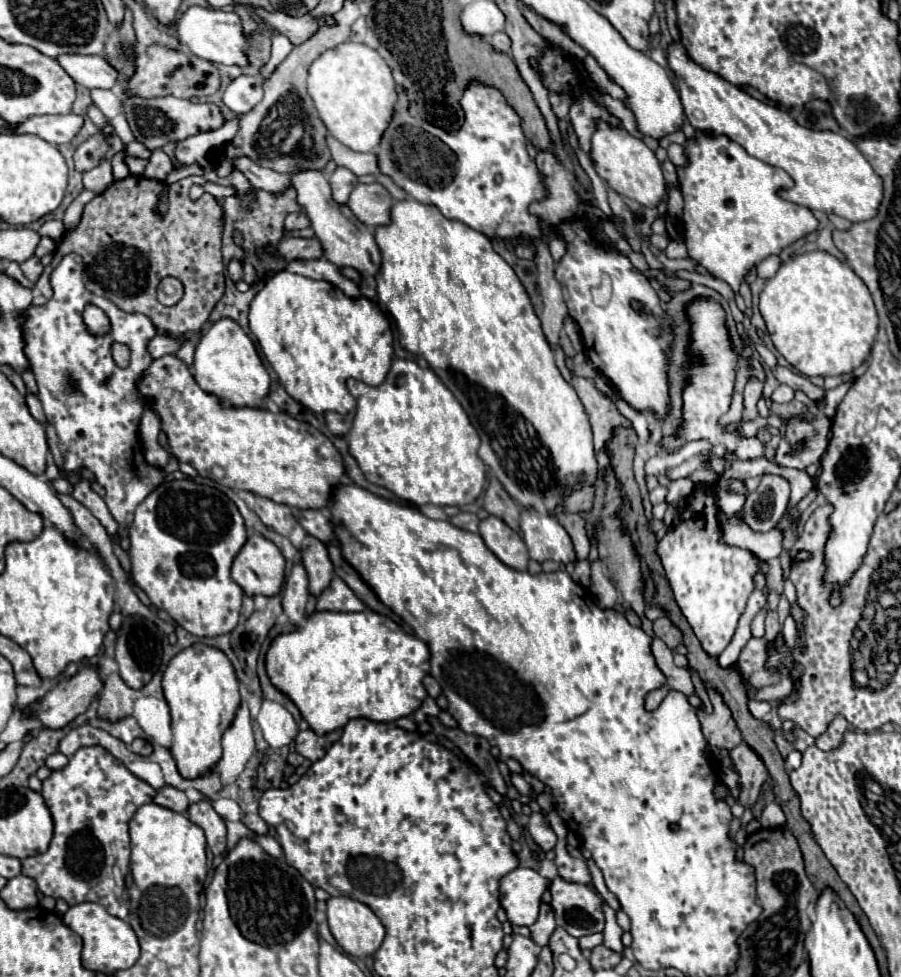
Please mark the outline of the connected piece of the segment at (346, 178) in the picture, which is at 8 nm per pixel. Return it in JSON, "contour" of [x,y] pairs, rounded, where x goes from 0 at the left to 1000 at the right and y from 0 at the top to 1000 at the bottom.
{"contour":[[[375,171],[368,181],[366,181],[366,191],[368,191],[368,204],[377,210],[386,208],[386,202],[388,202],[388,195],[395,191],[397,183],[391,175],[382,173],[382,171]]]}

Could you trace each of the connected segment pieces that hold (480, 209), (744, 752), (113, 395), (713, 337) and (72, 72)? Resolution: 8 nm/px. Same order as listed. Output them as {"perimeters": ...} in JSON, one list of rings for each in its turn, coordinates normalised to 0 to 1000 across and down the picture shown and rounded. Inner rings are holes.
{"perimeters":[[[[522,85],[513,97],[517,124],[506,136],[495,136],[482,128],[477,128],[477,134],[471,134],[453,118],[455,103],[444,89],[442,99],[437,122],[420,155],[422,175],[426,179],[435,181],[457,204],[484,210],[495,222],[508,224],[544,245],[550,241],[557,245],[595,245],[602,241],[595,222],[586,218],[586,210],[606,202],[604,181],[584,155],[577,120],[555,93]]],[[[826,758],[817,767],[812,767],[812,777],[817,781],[826,806],[821,812],[821,822],[826,826],[837,824],[844,814],[844,806],[850,797],[850,783],[848,779],[844,779],[844,773],[837,767],[830,767],[830,763],[826,763]]],[[[84,259],[73,261],[67,267],[67,271],[60,275],[58,306],[44,314],[38,314],[38,312],[31,314],[31,333],[27,333],[27,341],[31,341],[31,353],[27,353],[27,361],[31,361],[31,369],[36,369],[36,382],[42,392],[42,408],[51,423],[51,433],[53,433],[51,447],[53,447],[53,458],[60,468],[60,474],[64,476],[64,480],[69,484],[73,484],[73,488],[78,488],[87,480],[100,480],[107,486],[109,494],[118,501],[115,513],[118,513],[124,529],[133,537],[144,537],[149,531],[151,519],[184,488],[182,480],[171,478],[160,470],[160,455],[158,455],[155,441],[153,441],[158,423],[162,419],[162,408],[153,400],[153,390],[155,390],[160,378],[164,378],[164,374],[169,374],[169,369],[171,369],[164,361],[164,349],[173,343],[173,337],[162,322],[140,320],[140,318],[131,316],[129,312],[124,312],[124,308],[98,300],[98,296],[93,294],[93,288],[91,288],[91,277],[93,277],[93,267]],[[95,310],[104,310],[120,322],[122,341],[102,343],[95,337],[93,327],[91,327]],[[127,349],[142,353],[147,359],[144,374],[140,378],[133,378],[122,363],[122,355]],[[75,386],[80,386],[80,390],[84,390],[84,398],[75,398]]],[[[775,306],[770,308],[766,314],[764,314],[764,322],[766,322],[766,331],[768,331],[768,357],[766,357],[766,363],[770,363],[772,367],[772,374],[766,374],[764,376],[764,382],[768,386],[768,394],[761,396],[759,400],[759,433],[757,433],[757,439],[752,445],[748,447],[741,447],[735,451],[737,460],[752,460],[755,455],[759,455],[761,451],[770,451],[770,449],[788,449],[790,453],[790,470],[788,470],[788,480],[795,480],[795,482],[801,482],[804,478],[804,472],[801,472],[801,466],[808,464],[808,462],[815,462],[819,470],[837,470],[837,468],[844,468],[846,466],[846,451],[841,449],[824,449],[821,443],[806,443],[799,435],[797,435],[797,429],[808,421],[810,417],[810,410],[812,410],[812,402],[815,402],[815,388],[817,388],[817,359],[812,357],[810,353],[810,347],[808,347],[808,339],[806,339],[806,324],[804,324],[804,318],[799,312],[795,312],[792,308],[788,306]]],[[[67,56],[64,62],[84,85],[98,91],[124,91],[131,83],[129,71],[115,62],[115,56]]]]}

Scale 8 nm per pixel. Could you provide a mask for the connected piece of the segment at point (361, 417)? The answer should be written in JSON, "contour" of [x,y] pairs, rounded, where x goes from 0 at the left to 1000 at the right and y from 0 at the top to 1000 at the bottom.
{"contour":[[[437,367],[424,394],[413,396],[395,388],[386,388],[386,398],[395,406],[395,427],[388,439],[388,466],[397,472],[406,490],[415,496],[428,498],[442,511],[457,517],[519,517],[531,511],[539,494],[537,474],[531,468],[533,447],[524,437],[517,421],[499,402],[499,398],[482,384],[476,376],[467,376],[457,367]]]}

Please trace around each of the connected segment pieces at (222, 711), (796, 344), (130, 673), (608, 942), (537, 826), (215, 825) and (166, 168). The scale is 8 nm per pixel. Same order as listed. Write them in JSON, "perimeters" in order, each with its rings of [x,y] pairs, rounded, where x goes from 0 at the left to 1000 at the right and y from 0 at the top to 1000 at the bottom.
{"perimeters":[[[[218,658],[191,672],[180,693],[180,705],[191,732],[193,760],[189,771],[204,797],[222,795],[244,779],[246,752],[266,724],[266,701],[262,689],[244,664]]],[[[901,257],[870,269],[844,300],[852,343],[890,384],[941,384],[963,365],[974,341],[974,320],[959,288],[926,261]]],[[[140,632],[129,654],[129,679],[133,683],[135,697],[147,705],[158,705],[175,687],[180,675],[180,660],[175,652],[175,642],[160,632]]],[[[670,924],[670,937],[673,937],[670,969],[675,969],[675,971],[688,975],[688,973],[693,971],[693,969],[690,969],[690,963],[688,963],[688,959],[690,959],[690,951],[686,949],[686,945],[684,945],[684,937],[681,937],[681,930],[679,930],[675,924]]],[[[590,832],[588,834],[586,851],[588,851],[590,859],[597,863],[597,867],[602,871],[615,869],[615,865],[617,865],[617,853],[613,851],[613,846],[608,844],[608,840],[606,840],[606,836],[602,832]]],[[[233,820],[213,822],[209,828],[209,838],[226,849],[231,867],[238,877],[251,871],[251,844],[249,844],[249,838],[235,828]]],[[[171,155],[171,157],[169,157],[169,163],[166,163],[166,165],[164,165],[164,169],[162,169],[160,179],[162,179],[164,183],[182,185],[182,183],[184,183],[184,179],[186,179],[189,175],[193,175],[191,163],[189,163],[182,155]]]]}

